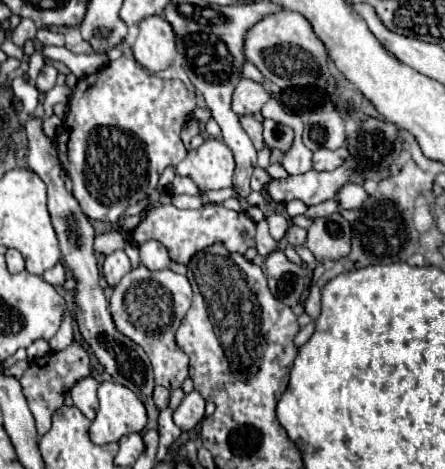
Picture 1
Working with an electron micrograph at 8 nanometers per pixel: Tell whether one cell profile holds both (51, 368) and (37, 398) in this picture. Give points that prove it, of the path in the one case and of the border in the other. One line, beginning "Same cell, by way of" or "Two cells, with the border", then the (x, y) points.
Same cell, by way of (41, 383)

